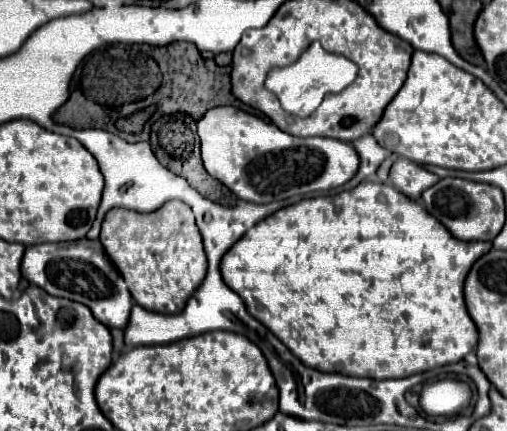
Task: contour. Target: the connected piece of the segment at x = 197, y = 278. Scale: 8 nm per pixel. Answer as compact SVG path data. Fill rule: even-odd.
M168 201L152 213L110 209L102 223L100 241L122 273L134 301L156 313L182 313L186 301L202 285L208 259L192 209L182 201Z

